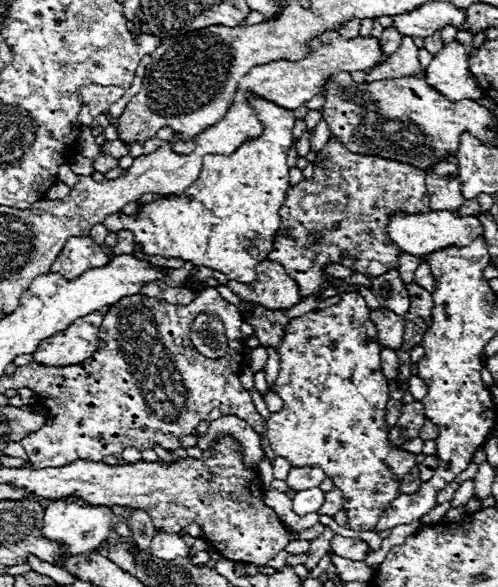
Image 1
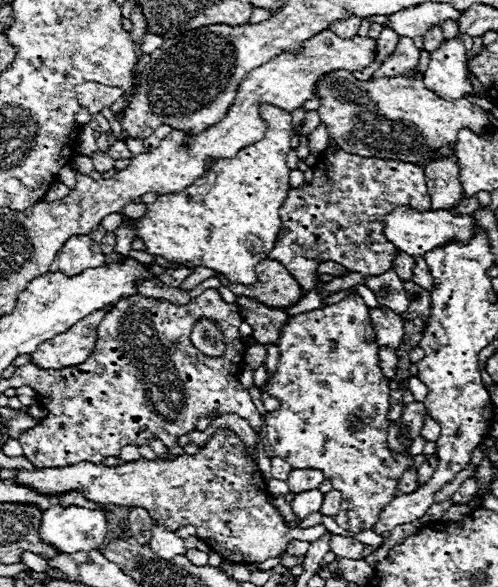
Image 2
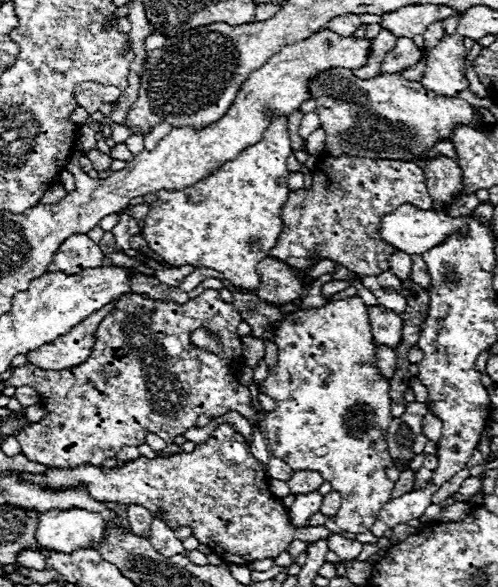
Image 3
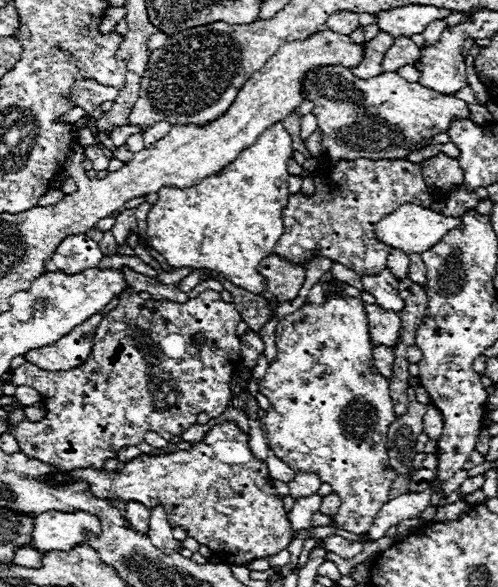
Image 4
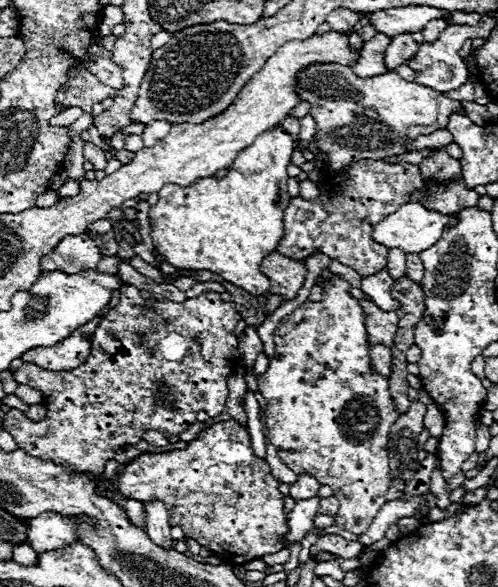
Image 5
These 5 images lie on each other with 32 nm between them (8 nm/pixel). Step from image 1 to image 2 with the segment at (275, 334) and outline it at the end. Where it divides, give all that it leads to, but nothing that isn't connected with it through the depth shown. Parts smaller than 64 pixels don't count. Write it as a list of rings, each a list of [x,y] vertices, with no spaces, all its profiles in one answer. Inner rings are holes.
[[[236,296],[236,306],[244,322],[252,326],[252,338],[260,340],[262,344],[276,344],[280,326],[286,320],[286,312],[282,312],[280,308],[268,308],[266,304],[260,304],[250,296]]]

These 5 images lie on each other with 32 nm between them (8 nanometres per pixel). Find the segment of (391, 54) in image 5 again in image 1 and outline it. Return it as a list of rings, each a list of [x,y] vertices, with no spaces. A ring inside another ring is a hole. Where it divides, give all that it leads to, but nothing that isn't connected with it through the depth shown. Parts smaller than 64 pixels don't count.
[[[404,36],[398,50],[388,56],[378,68],[374,68],[366,82],[382,80],[382,78],[398,78],[398,76],[424,76],[426,72],[420,68],[418,62],[418,48],[414,46],[412,38]]]

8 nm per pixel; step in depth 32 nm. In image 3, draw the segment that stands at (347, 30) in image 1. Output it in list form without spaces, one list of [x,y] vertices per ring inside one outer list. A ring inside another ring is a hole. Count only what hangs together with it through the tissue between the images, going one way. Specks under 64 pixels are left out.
[[[352,14],[336,16],[328,22],[328,30],[336,32],[340,36],[352,36],[358,26],[360,26],[360,16],[352,16]]]

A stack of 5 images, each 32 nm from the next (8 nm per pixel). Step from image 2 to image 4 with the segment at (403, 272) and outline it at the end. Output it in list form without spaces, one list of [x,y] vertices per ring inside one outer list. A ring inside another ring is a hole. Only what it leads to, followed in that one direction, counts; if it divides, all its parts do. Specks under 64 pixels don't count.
[[[392,250],[388,256],[388,270],[392,272],[392,276],[400,278],[400,276],[408,276],[408,256],[400,250]]]

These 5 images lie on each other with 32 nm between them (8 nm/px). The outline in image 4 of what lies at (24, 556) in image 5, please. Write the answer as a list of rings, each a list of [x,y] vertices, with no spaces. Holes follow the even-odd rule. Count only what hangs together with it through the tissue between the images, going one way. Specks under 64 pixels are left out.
[[[32,546],[16,548],[16,552],[14,552],[14,564],[28,566],[28,568],[38,568],[42,564],[42,554],[36,552]]]

